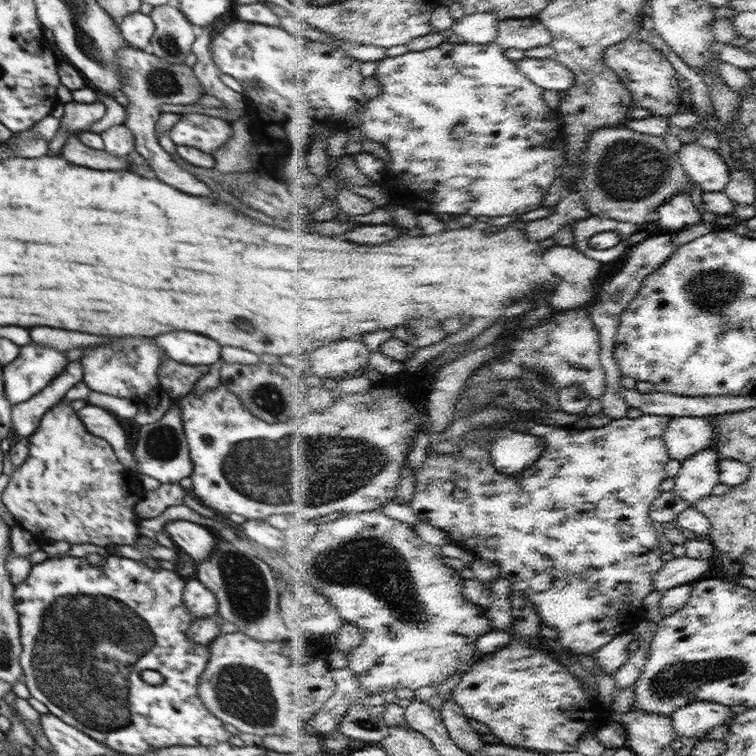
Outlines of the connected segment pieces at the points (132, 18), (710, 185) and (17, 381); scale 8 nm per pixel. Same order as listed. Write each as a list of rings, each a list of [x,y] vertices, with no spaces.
[[[140,11],[122,17],[118,22],[119,31],[129,46],[152,52],[152,35],[155,31],[154,21]]]
[[[700,142],[683,144],[679,150],[687,174],[704,192],[725,191],[731,182],[731,168],[718,150],[704,148]]]
[[[34,342],[26,344],[14,362],[2,367],[6,398],[12,405],[24,404],[60,375],[68,363],[64,352]]]

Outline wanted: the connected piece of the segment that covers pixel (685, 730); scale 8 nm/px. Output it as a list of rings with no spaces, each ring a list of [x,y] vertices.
[[[702,699],[679,708],[673,719],[680,736],[704,737],[718,725],[731,725],[735,716],[727,704]]]

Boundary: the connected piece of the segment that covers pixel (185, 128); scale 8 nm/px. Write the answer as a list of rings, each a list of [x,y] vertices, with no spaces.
[[[198,113],[181,115],[180,120],[169,130],[169,136],[176,146],[191,146],[208,154],[213,154],[218,148],[222,148],[232,135],[232,126],[228,121]]]

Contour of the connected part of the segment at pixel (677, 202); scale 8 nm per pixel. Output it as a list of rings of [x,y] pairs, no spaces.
[[[680,192],[660,208],[658,222],[664,229],[678,232],[702,223],[702,212],[696,208],[690,195],[688,192]]]

